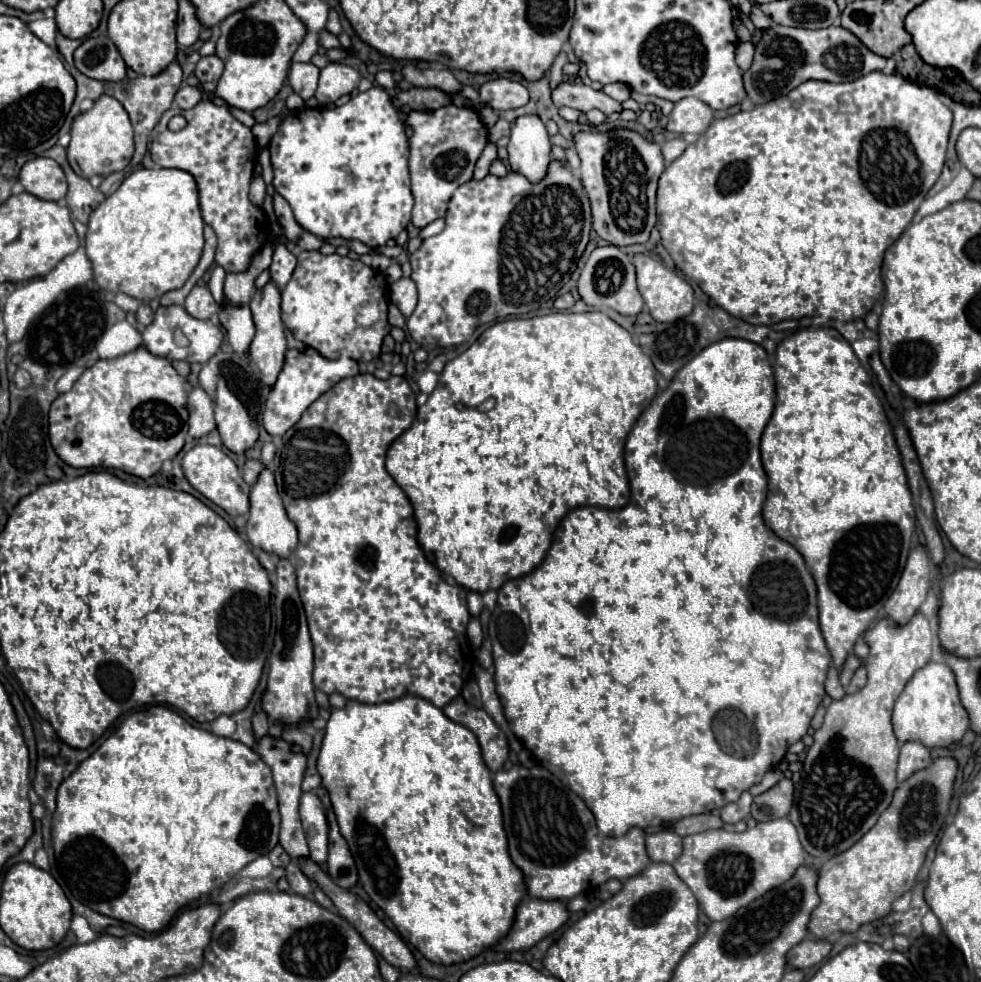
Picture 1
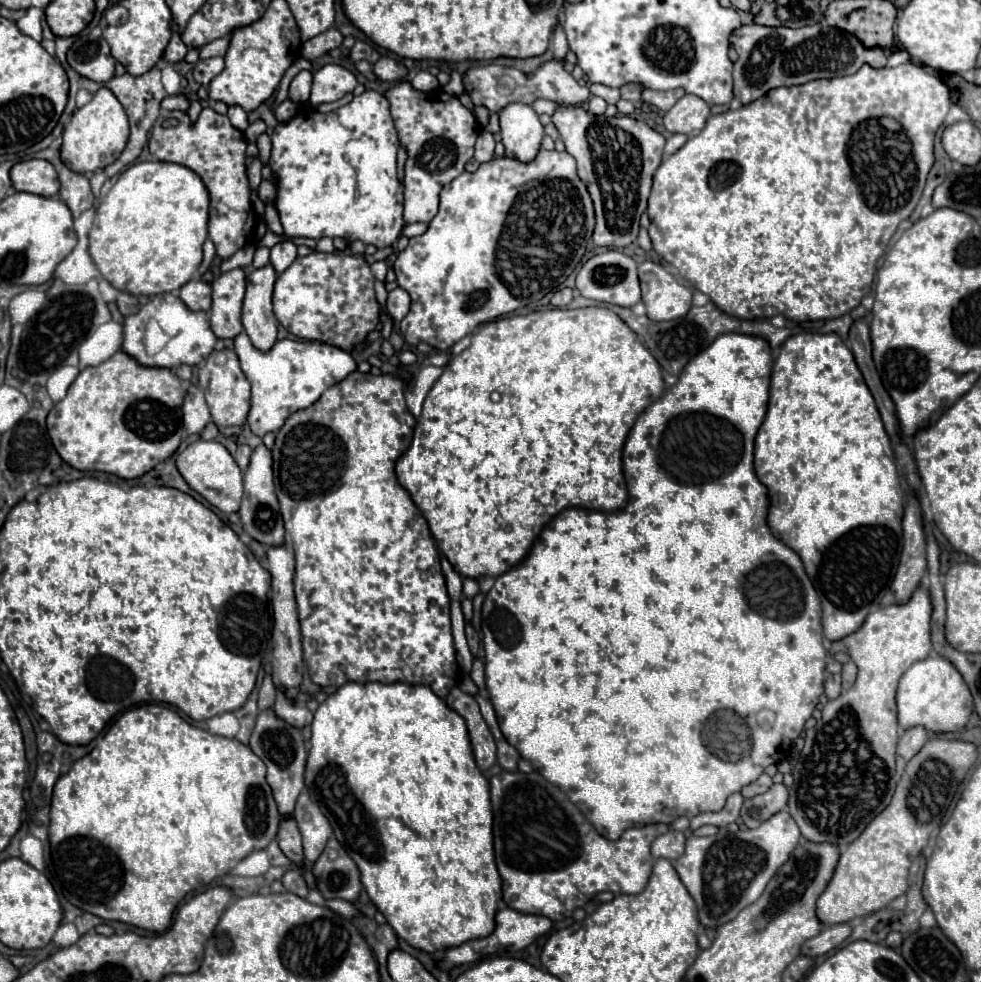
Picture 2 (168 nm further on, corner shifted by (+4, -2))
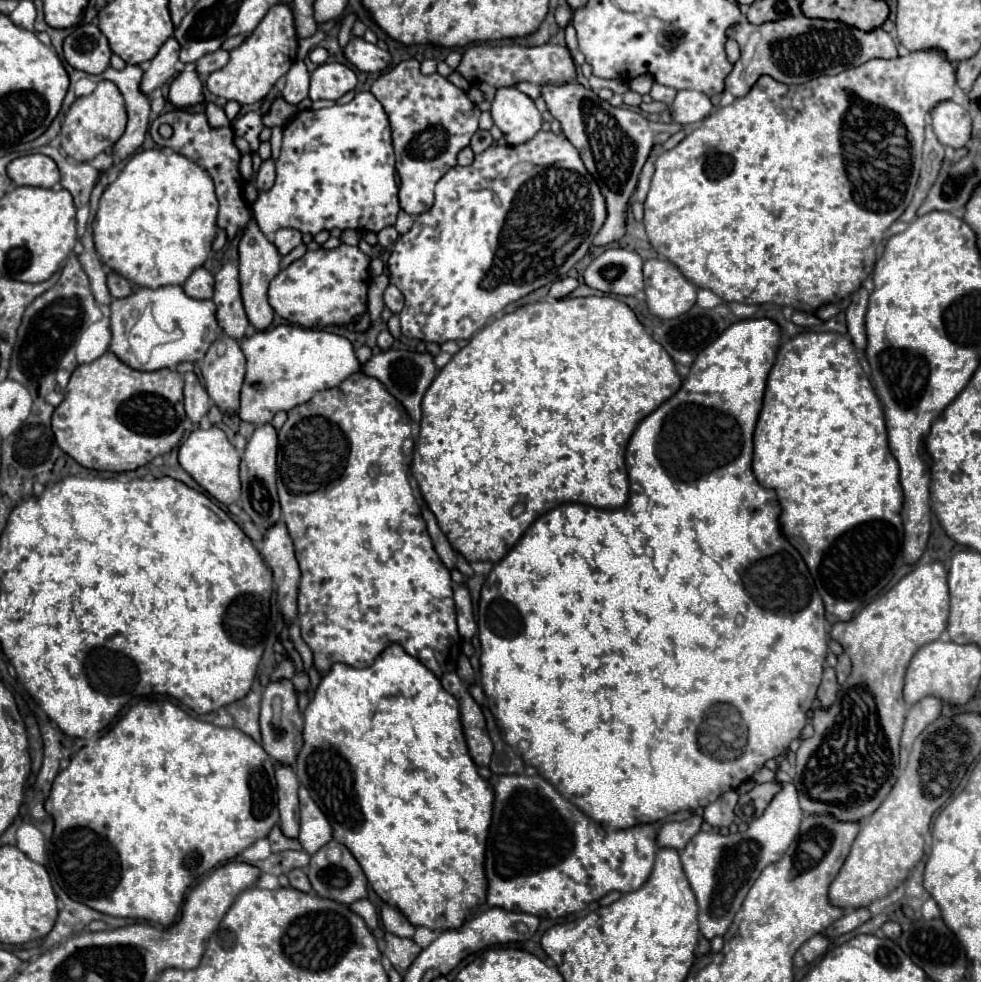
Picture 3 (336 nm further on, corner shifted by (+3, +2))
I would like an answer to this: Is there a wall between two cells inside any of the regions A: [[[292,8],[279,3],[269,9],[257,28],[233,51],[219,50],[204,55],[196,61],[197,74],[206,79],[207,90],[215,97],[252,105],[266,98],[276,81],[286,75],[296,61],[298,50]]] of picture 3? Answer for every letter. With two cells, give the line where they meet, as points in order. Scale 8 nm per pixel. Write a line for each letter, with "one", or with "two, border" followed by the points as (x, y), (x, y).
A: two, border (230, 52), (226, 63), (205, 78)

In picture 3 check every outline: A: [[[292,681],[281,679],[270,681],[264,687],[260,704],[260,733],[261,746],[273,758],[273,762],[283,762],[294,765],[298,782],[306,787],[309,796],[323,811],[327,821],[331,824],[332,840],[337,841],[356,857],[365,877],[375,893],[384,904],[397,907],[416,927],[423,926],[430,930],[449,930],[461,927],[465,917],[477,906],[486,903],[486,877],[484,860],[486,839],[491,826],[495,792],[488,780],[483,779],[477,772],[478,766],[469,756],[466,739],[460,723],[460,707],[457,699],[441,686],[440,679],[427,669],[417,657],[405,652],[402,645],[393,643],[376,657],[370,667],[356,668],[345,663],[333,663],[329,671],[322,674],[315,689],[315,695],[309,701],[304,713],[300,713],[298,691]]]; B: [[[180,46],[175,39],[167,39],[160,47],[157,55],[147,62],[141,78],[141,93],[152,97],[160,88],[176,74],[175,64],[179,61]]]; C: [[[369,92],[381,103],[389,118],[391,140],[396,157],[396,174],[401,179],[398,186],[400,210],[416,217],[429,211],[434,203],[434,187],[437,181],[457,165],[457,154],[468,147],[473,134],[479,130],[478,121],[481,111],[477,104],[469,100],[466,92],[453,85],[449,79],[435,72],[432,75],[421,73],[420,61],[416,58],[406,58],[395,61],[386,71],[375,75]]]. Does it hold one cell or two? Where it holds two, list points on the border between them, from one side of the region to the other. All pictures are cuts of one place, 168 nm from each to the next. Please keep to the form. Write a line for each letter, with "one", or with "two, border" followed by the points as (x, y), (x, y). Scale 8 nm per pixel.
A: two, border (302, 713), (302, 744), (296, 753), (294, 764)
B: one
C: one

